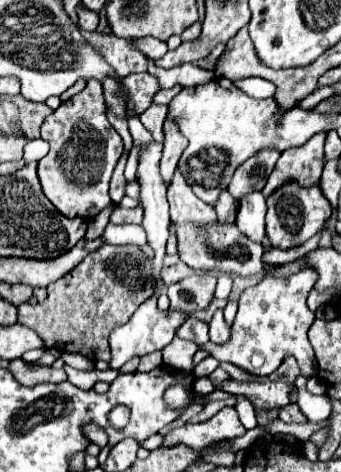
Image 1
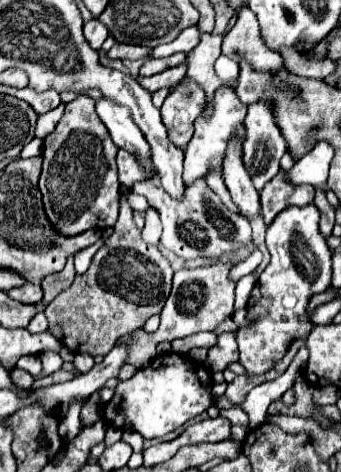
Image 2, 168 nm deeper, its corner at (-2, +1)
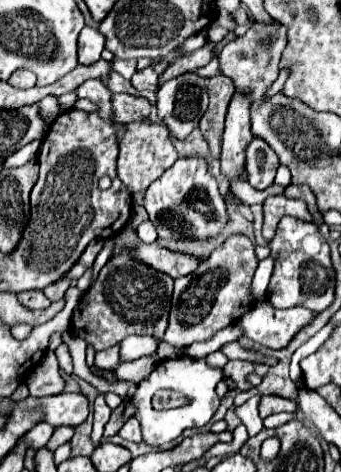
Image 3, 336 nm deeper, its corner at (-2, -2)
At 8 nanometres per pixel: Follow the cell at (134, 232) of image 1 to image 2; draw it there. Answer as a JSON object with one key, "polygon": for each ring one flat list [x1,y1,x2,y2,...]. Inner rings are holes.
{"polygon":[[98,240,96,244,92,244,90,248,86,248,86,250,80,250,76,256,74,256,74,268,76,268,76,274,82,274,82,272,86,272,88,270,88,262,90,262,90,258,96,254,96,250,102,246,102,240]]}

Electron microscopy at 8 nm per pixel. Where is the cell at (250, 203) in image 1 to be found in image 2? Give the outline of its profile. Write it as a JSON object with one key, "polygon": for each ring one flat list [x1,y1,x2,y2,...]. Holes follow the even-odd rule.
{"polygon":[[236,136,228,140,226,156,222,160,222,178,242,216,254,216,260,212,260,194,242,164,242,146,236,142]]}

